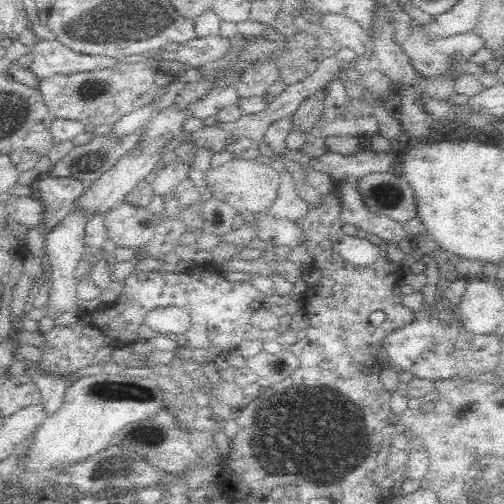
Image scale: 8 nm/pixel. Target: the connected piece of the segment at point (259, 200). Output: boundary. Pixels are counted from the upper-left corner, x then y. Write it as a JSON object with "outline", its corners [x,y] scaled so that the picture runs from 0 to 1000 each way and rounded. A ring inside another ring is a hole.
{"outline":[[[456,315],[437,329],[417,331],[407,345],[409,367],[429,391],[448,399],[470,421],[524,421],[532,417],[552,389],[552,341],[540,329],[508,321],[508,315]]]}

